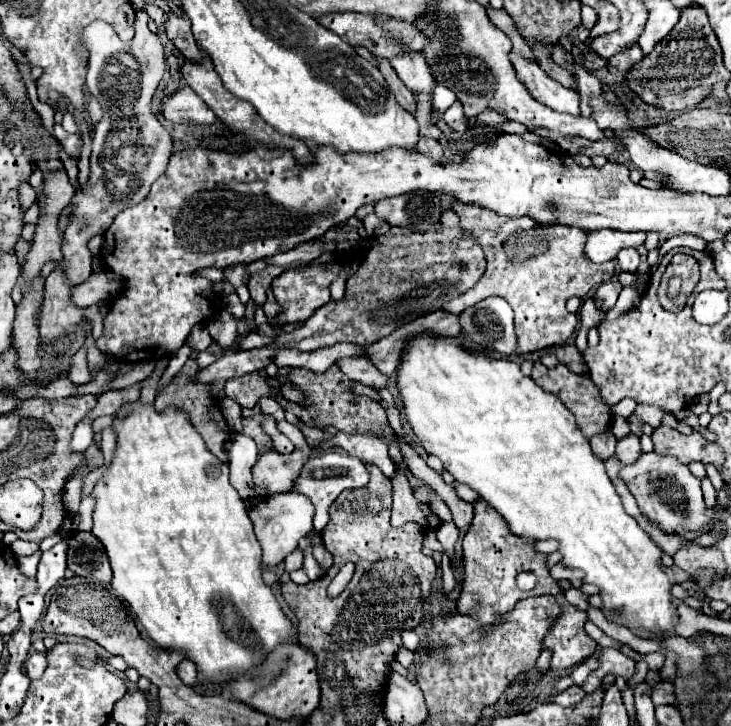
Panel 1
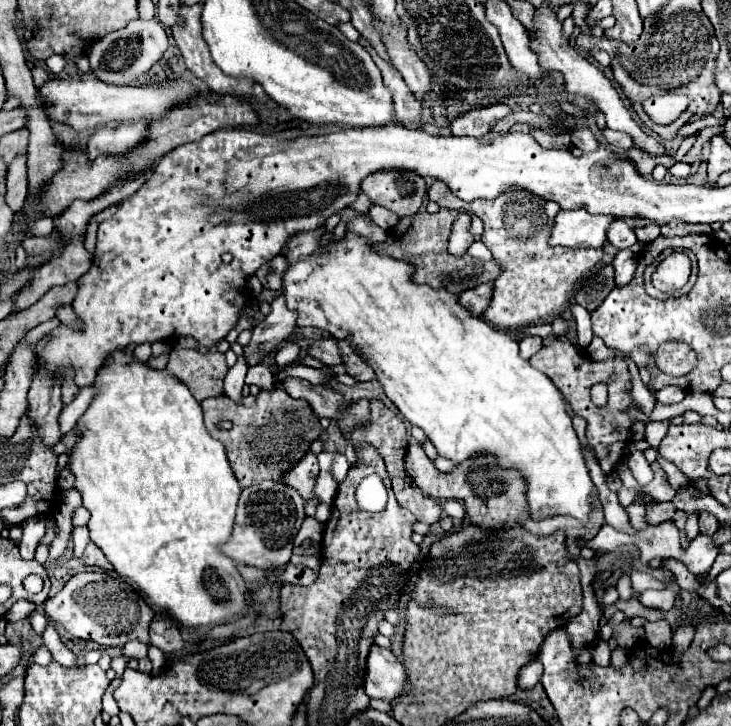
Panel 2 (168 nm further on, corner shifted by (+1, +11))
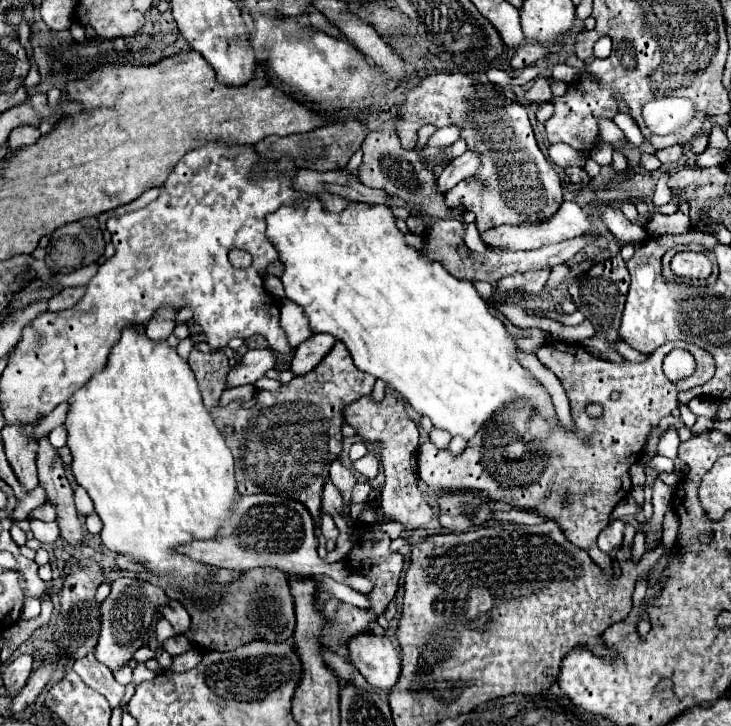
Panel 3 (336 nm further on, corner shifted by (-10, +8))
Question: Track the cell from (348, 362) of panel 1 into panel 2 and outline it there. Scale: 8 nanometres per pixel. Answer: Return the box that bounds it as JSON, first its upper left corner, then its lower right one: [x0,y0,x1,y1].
[307,338,341,366]

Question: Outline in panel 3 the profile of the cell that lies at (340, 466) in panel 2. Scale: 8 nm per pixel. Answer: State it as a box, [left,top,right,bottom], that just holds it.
[352,481,372,503]

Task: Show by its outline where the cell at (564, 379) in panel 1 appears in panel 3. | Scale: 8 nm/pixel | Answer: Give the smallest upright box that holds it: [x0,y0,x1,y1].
[418,341,714,577]

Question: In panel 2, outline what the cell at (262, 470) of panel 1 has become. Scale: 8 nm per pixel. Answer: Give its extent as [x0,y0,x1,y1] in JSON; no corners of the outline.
[283,452,321,516]

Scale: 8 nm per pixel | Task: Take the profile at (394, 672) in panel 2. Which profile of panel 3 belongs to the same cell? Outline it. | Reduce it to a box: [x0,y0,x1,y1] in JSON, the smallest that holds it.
[348,635,402,689]

